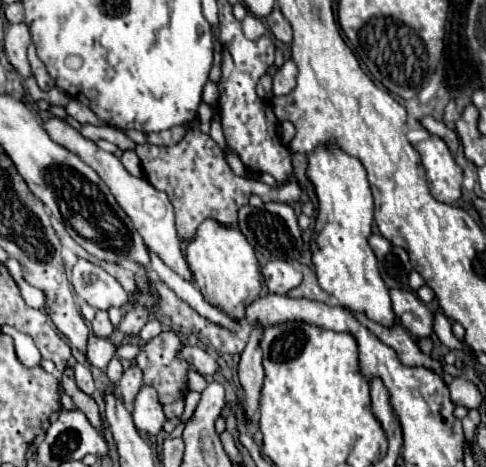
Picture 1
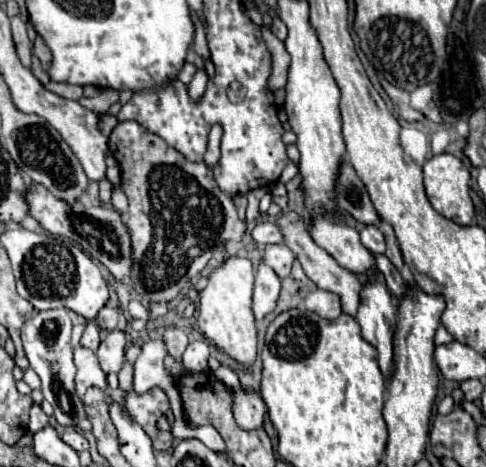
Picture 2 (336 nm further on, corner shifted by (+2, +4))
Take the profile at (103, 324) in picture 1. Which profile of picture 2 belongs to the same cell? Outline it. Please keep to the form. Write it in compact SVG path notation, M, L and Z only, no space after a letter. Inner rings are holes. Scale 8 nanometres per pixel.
M88 323L88 325L86 325L80 343L82 343L82 347L88 347L88 349L92 349L92 351L98 349L98 343L100 343L100 329L98 329L96 323Z

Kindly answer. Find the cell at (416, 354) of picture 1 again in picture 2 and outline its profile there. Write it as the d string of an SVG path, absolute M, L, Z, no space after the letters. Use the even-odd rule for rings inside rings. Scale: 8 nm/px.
M316 289L316 291L308 293L308 297L306 297L304 303L306 303L306 307L310 311L318 313L324 319L336 319L342 313L338 295L330 293L330 291L324 291L324 289Z

